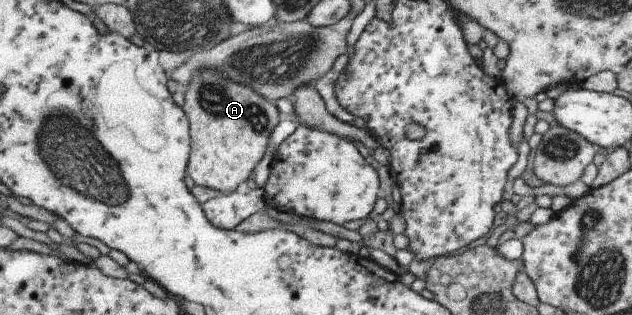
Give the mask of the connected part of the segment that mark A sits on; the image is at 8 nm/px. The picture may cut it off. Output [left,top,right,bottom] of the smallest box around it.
[181,67,281,194]

